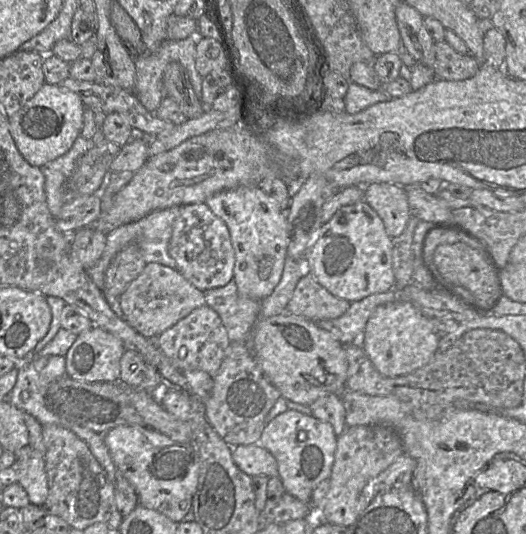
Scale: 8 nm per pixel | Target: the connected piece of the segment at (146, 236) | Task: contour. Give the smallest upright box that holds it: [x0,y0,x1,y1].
[85,206,180,289]

